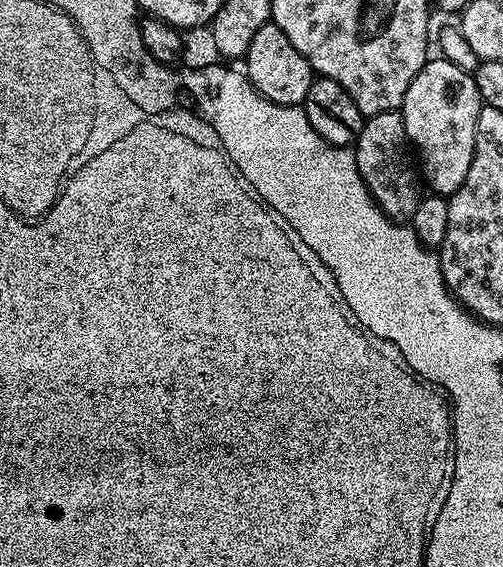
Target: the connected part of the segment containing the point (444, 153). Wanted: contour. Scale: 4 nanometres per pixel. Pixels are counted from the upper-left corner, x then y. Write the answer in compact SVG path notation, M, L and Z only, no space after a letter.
M432 58L417 73L417 77L413 77L403 98L401 114L410 146L417 152L417 163L421 168L422 178L434 194L450 197L457 189L461 189L465 181L465 173L469 173L469 165L473 161L477 113L480 106L481 100L474 74L457 69L457 65L453 65L448 59Z

